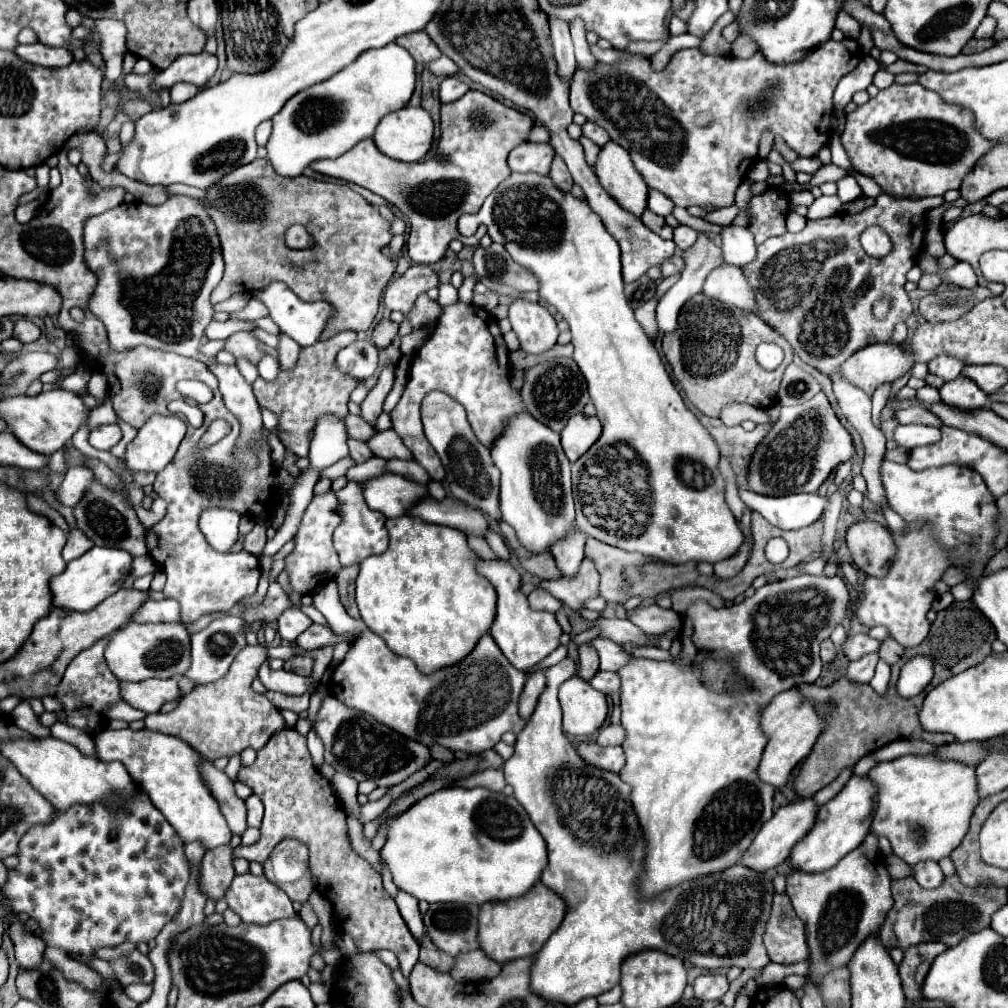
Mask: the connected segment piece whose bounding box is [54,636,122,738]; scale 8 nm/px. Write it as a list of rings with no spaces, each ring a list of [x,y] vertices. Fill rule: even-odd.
[[[110,636],[98,640],[98,642],[92,644],[90,648],[82,650],[82,652],[70,662],[70,666],[68,666],[66,672],[64,672],[64,678],[60,680],[60,684],[56,686],[56,692],[54,692],[54,698],[64,706],[66,724],[84,730],[84,732],[90,734],[92,738],[94,738],[100,730],[106,730],[106,726],[108,726],[106,710],[108,710],[112,704],[116,704],[116,702],[122,700],[122,696],[120,696],[120,682],[118,682],[118,678],[110,672],[110,668],[106,666],[106,660],[104,660],[104,650],[106,650],[106,646],[108,646],[108,640],[110,640]]]

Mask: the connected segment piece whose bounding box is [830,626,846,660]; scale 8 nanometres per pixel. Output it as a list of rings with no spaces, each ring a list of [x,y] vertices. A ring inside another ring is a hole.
[[[836,626],[836,628],[832,630],[830,640],[832,640],[834,646],[838,648],[838,660],[840,660],[840,658],[844,656],[844,652],[842,652],[842,644],[844,644],[844,640],[846,640],[846,630],[844,630],[844,626]]]

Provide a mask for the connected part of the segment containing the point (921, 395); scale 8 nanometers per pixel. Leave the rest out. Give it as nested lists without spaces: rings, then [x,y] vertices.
[[[926,384],[924,388],[920,388],[920,390],[918,390],[916,398],[918,398],[924,406],[928,406],[928,404],[938,404],[938,402],[940,402],[938,390],[936,390],[936,388],[932,388],[932,386],[928,386],[928,384]]]

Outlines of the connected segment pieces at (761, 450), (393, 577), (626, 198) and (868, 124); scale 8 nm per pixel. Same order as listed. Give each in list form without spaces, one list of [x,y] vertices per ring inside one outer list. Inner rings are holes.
[[[824,392],[812,400],[784,408],[774,428],[756,446],[748,464],[748,490],[764,496],[788,496],[796,492],[816,492],[830,472],[850,460],[854,444],[846,428],[838,422]]]
[[[408,514],[400,516],[400,518],[388,518],[386,520],[386,530],[390,534],[390,546],[388,546],[388,550],[384,554],[380,554],[380,556],[366,558],[360,564],[360,572],[358,572],[358,578],[356,578],[356,604],[360,608],[364,624],[374,634],[380,634],[382,640],[388,644],[388,648],[394,654],[412,658],[416,662],[416,666],[420,668],[420,672],[424,672],[424,674],[430,674],[430,672],[434,672],[434,670],[438,670],[442,666],[448,666],[448,664],[456,664],[458,660],[462,660],[474,648],[474,644],[478,642],[478,638],[490,628],[490,624],[494,620],[494,614],[496,614],[496,590],[492,588],[492,584],[488,584],[488,580],[484,580],[484,576],[476,574],[478,556],[468,546],[468,540],[466,540],[466,536],[460,530],[450,528],[450,526],[434,526],[430,522],[424,522],[424,520],[420,520],[416,516],[408,516]]]
[[[608,142],[600,154],[594,168],[604,190],[628,212],[642,218],[648,206],[648,186],[636,172],[628,152],[616,142]]]
[[[892,84],[890,88],[880,90],[876,98],[870,98],[866,104],[846,114],[846,128],[840,140],[846,154],[850,156],[852,168],[864,176],[874,178],[882,192],[892,194],[892,198],[942,196],[948,190],[958,190],[966,172],[976,164],[982,154],[986,154],[994,146],[994,142],[982,138],[974,130],[972,112],[960,106],[946,104],[936,92],[926,90],[920,84]]]

